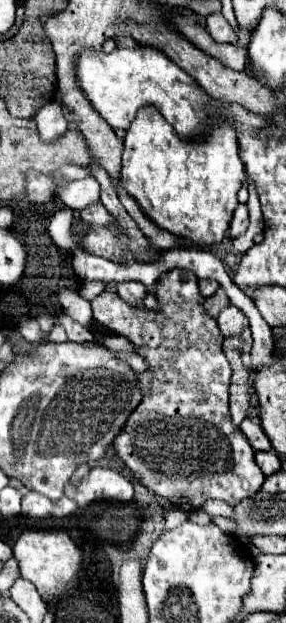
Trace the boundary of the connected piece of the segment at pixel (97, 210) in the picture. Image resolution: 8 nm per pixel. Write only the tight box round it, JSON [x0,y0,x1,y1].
[80,201,114,225]

